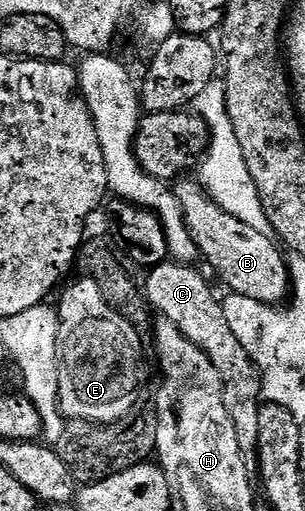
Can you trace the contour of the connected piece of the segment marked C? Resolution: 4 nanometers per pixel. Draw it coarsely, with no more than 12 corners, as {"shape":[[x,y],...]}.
{"shape":[[190,264],[150,266],[147,301],[243,402],[239,446],[259,439],[261,378],[223,301]]}

